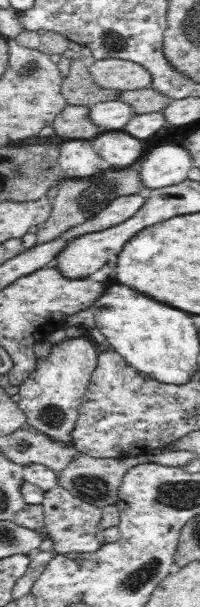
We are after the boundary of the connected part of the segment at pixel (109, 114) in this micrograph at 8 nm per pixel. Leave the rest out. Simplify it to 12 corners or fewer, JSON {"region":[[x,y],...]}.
{"region":[[125,102],[89,107],[91,122],[105,132],[121,131],[133,116]]}

